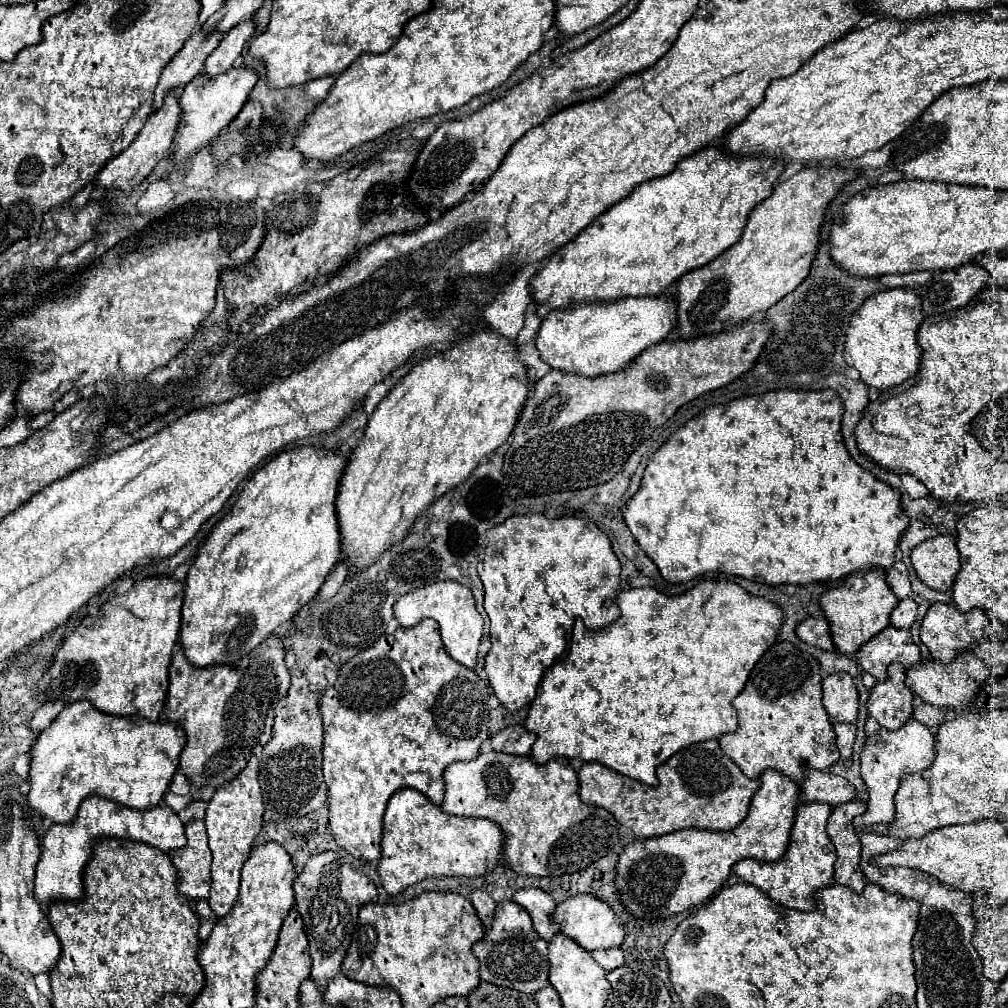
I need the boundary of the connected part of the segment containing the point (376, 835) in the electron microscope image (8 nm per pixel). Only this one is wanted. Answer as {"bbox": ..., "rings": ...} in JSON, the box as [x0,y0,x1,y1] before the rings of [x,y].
{"bbox":[320,618,492,860],"rings":[[[424,618],[418,626],[412,628],[398,628],[392,634],[384,634],[374,646],[362,650],[354,658],[350,658],[338,672],[338,678],[332,686],[328,686],[320,698],[320,716],[322,716],[322,726],[324,726],[324,762],[322,762],[322,772],[324,772],[324,782],[328,786],[328,808],[330,808],[330,828],[336,844],[344,848],[348,854],[352,854],[356,860],[378,860],[380,858],[380,840],[382,840],[382,816],[388,804],[388,798],[400,790],[400,788],[416,788],[420,790],[430,802],[440,804],[444,798],[444,780],[442,774],[446,766],[458,760],[474,760],[478,756],[480,744],[488,736],[488,698],[492,694],[492,688],[488,682],[478,678],[474,670],[464,668],[456,660],[448,656],[444,650],[444,644],[440,640],[440,630],[438,624],[432,618]]]}

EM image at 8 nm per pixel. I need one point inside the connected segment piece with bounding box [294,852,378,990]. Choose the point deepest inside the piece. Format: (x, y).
(329, 892)

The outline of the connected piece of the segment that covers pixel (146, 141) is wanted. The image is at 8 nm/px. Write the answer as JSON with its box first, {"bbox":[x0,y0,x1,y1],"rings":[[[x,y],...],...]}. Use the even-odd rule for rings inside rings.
{"bbox":[96,88,180,190],"rings":[[[174,88],[172,92],[168,92],[168,98],[164,98],[164,106],[156,112],[150,114],[150,118],[146,120],[144,128],[140,130],[140,134],[136,136],[136,140],[132,142],[132,146],[128,146],[122,154],[118,154],[116,158],[108,160],[106,168],[98,174],[96,178],[96,184],[102,186],[102,188],[120,188],[120,190],[132,190],[138,182],[142,182],[150,172],[152,168],[158,164],[158,160],[166,158],[172,150],[172,138],[174,138],[174,132],[178,128],[178,122],[180,122],[180,106],[178,106],[178,92],[180,88]]]}

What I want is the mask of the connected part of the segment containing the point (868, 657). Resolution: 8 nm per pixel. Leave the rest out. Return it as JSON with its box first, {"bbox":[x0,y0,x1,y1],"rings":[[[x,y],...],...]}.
{"bbox":[856,628,920,682],"rings":[[[888,628],[882,630],[878,636],[868,640],[856,654],[858,664],[864,672],[872,674],[878,682],[886,680],[888,666],[892,662],[900,662],[904,666],[920,662],[920,648],[912,642],[908,630]]]}

